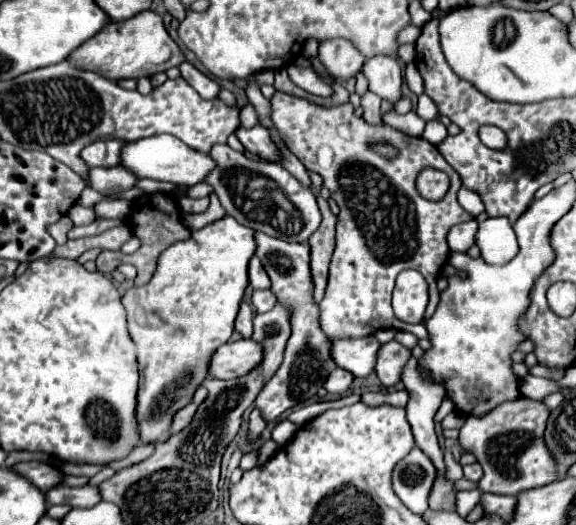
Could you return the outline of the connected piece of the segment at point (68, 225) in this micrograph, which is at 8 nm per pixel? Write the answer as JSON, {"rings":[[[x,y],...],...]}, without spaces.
{"rings":[[[64,215],[57,223],[50,225],[48,231],[51,236],[58,243],[58,234],[67,234],[67,232],[74,226],[71,219]]]}

